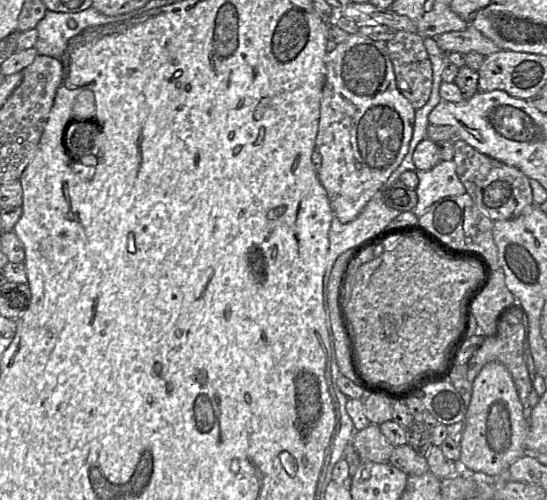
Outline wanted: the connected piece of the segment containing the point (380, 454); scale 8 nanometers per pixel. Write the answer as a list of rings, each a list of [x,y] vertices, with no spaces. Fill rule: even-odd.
[[[371,423],[353,434],[351,445],[358,453],[361,462],[389,463],[395,447],[386,439],[379,426]]]

